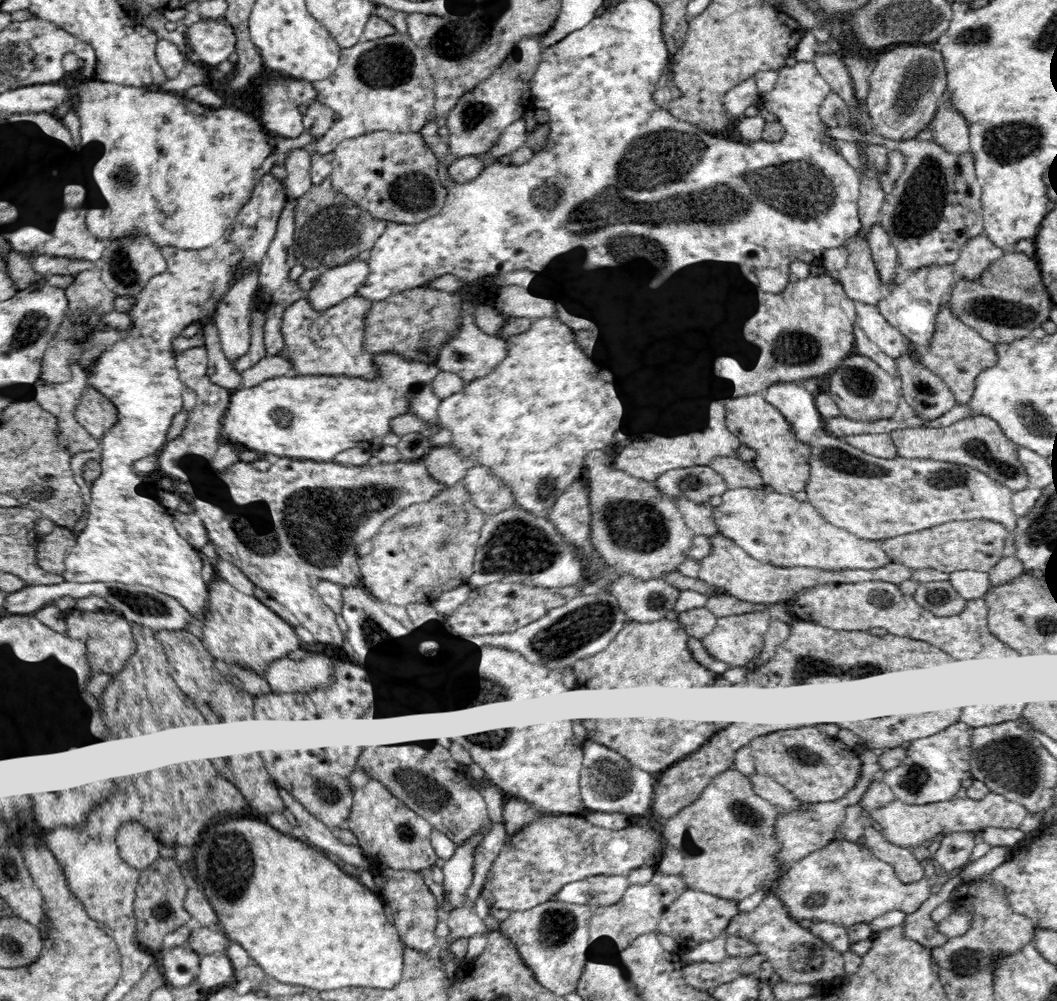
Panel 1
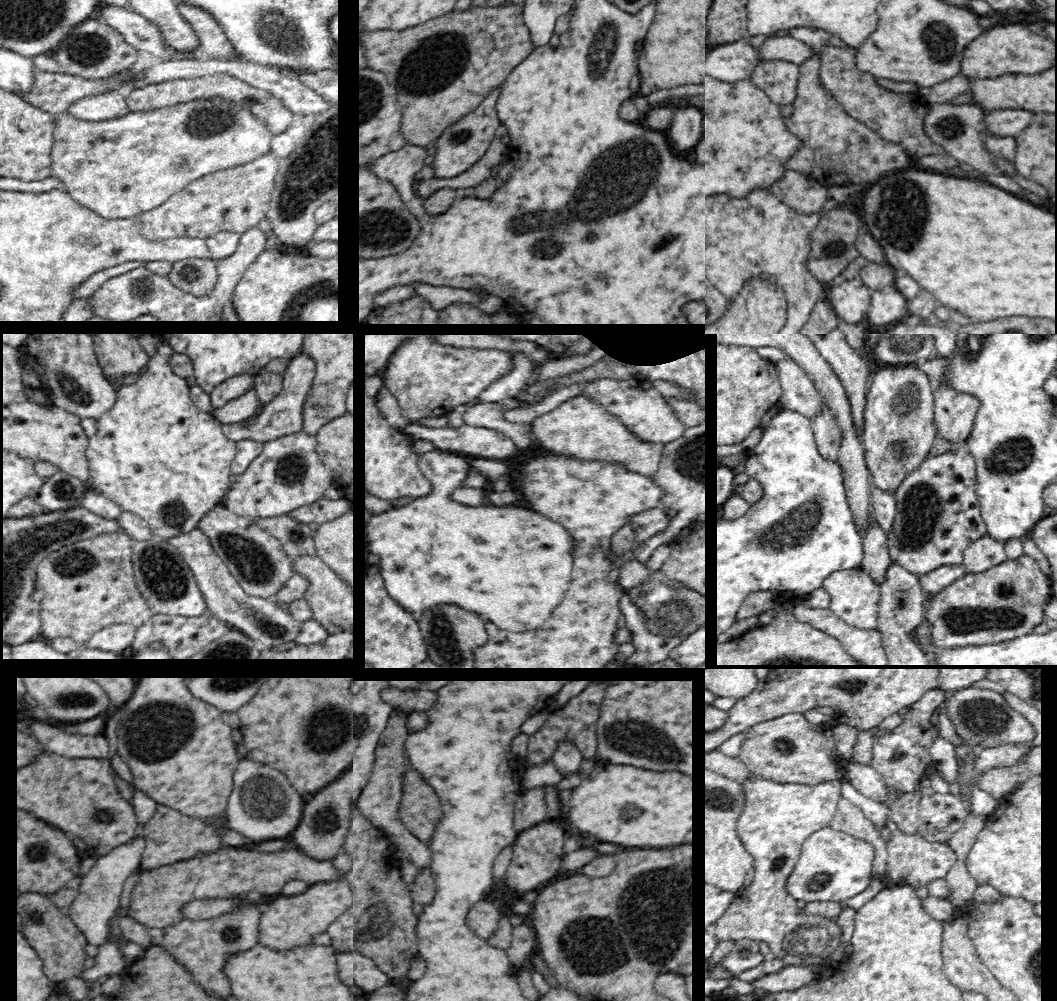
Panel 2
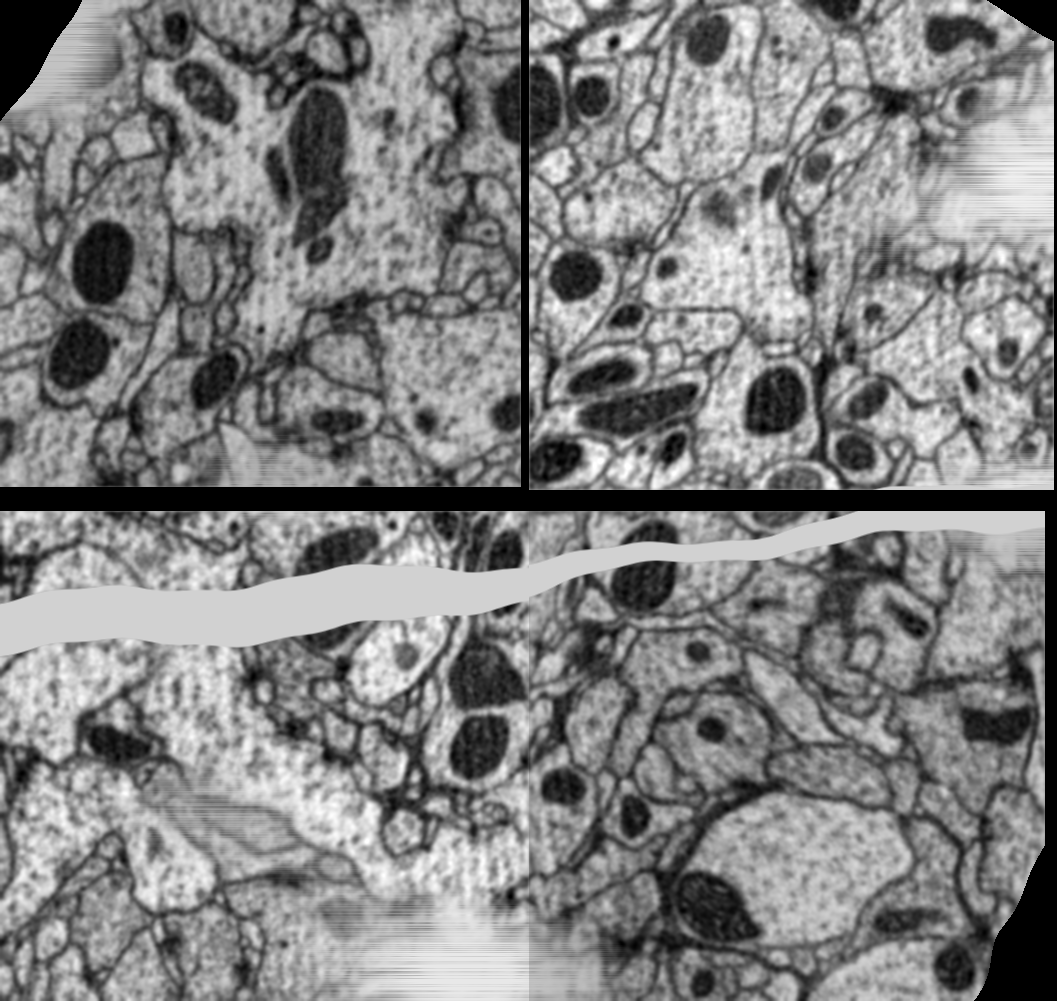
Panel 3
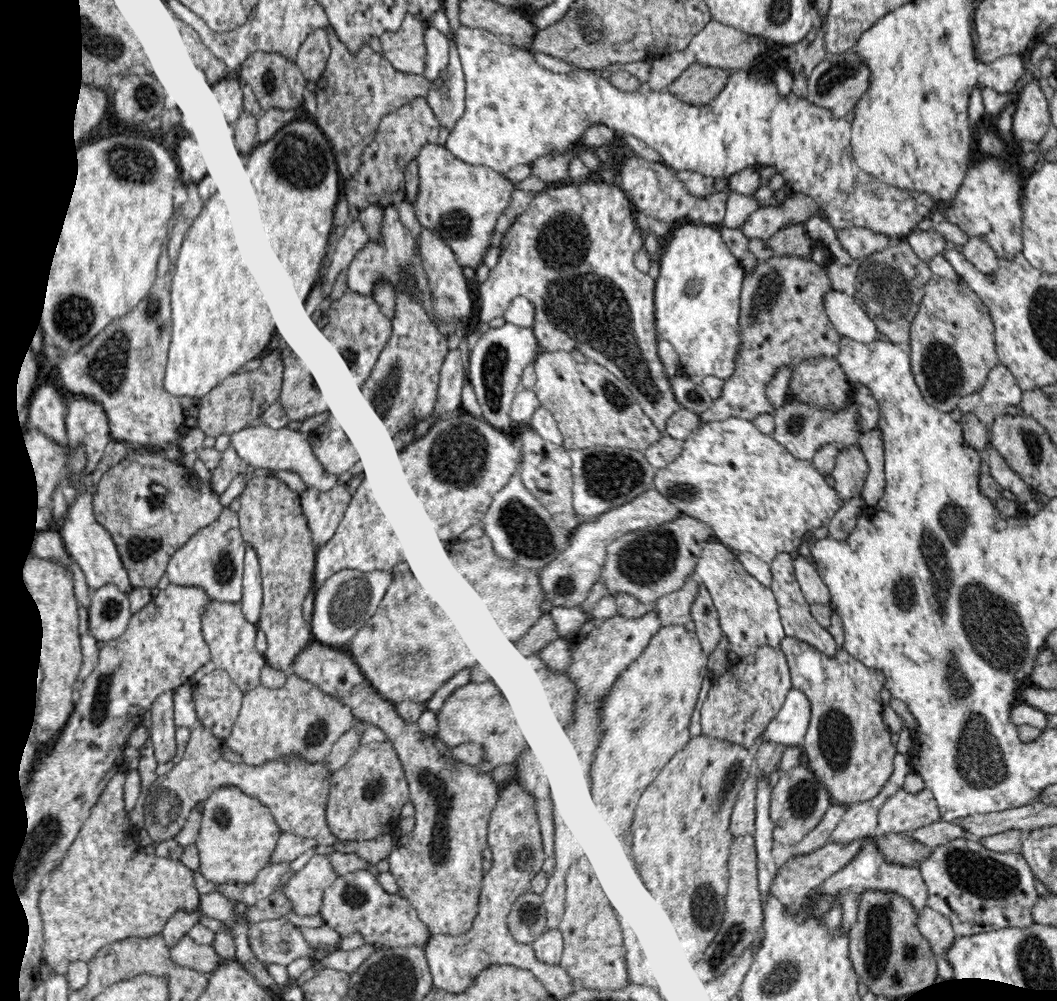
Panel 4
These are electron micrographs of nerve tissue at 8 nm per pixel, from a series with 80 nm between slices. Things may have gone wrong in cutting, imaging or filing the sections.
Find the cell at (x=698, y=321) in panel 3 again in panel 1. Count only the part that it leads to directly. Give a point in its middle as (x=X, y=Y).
(x=729, y=566)

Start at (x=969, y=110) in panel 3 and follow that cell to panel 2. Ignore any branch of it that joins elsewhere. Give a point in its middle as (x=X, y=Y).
(x=982, y=717)

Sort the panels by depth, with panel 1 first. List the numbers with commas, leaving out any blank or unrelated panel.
1, 4, 2, 3

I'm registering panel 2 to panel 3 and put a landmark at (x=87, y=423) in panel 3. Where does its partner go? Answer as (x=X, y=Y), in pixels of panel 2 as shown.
(x=653, y=501)

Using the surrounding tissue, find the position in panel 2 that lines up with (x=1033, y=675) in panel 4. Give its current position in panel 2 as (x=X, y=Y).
(x=667, y=130)

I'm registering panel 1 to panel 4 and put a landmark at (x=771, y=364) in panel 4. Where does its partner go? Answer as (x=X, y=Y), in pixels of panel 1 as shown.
(x=374, y=363)

